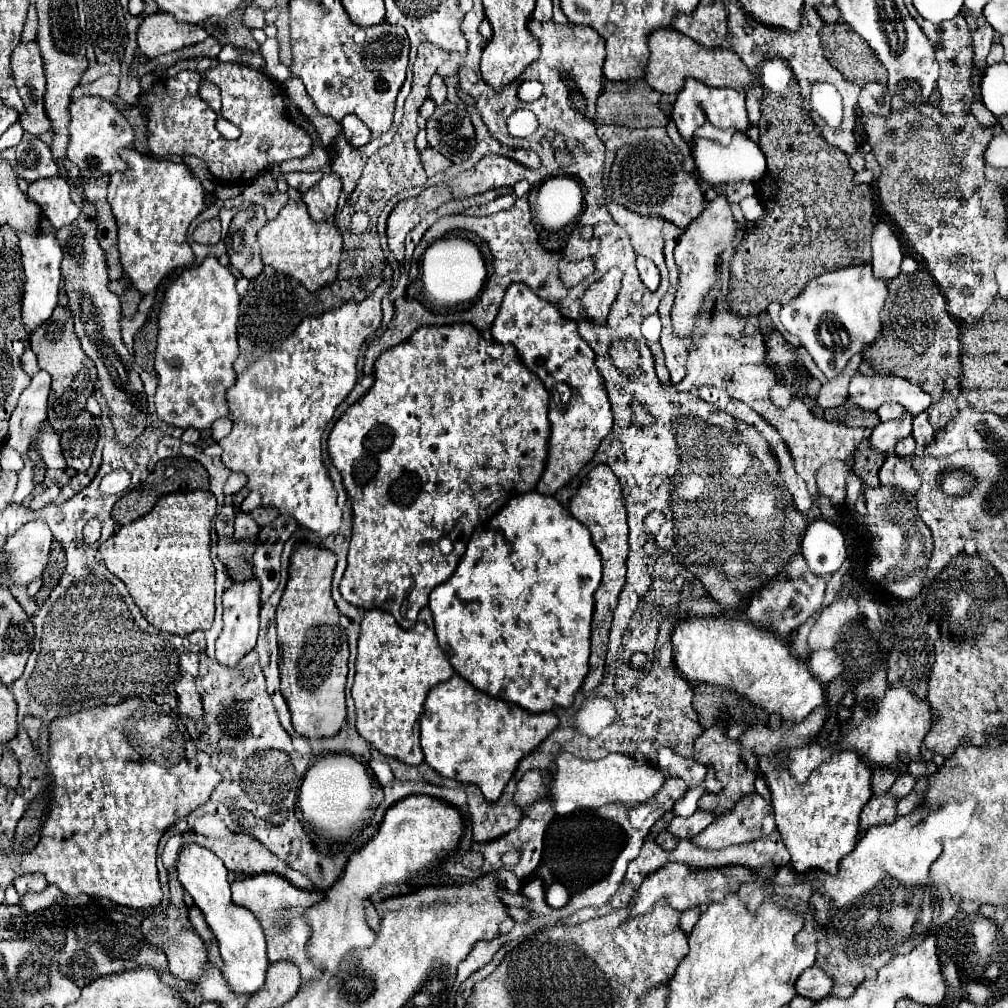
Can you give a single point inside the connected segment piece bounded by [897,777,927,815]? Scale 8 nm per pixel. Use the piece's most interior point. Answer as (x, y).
(907, 804)

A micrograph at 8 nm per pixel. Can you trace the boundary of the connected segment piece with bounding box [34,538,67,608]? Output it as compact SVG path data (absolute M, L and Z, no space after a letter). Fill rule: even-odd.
M53 538L51 549L49 549L49 555L47 555L47 565L45 565L45 569L43 569L43 575L41 575L41 577L43 577L43 584L34 597L38 608L45 603L42 601L47 601L53 587L59 583L59 579L61 579L61 575L65 570L65 565L67 565L67 561L65 561L63 546L61 543L57 543Z

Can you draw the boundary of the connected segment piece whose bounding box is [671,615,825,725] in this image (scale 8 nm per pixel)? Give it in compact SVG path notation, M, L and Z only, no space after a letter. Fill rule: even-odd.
M727 615L685 619L675 627L671 635L671 643L673 643L673 661L677 671L683 675L683 679L691 683L711 683L731 689L743 695L745 699L749 699L751 703L763 707L769 715L773 713L781 715L781 723L785 725L801 723L815 707L819 707L825 701L825 687L819 681L815 681L807 663L793 657L791 647L783 643L775 633L755 627L753 623L747 623L743 619L733 619Z

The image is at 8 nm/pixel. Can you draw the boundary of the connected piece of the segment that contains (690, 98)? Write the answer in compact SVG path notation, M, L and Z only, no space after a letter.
M687 79L683 91L677 95L671 119L675 121L677 131L681 133L681 137L687 143L693 143L693 131L697 127L701 127L701 123L703 123L705 113L699 105L699 97L709 91L711 91L711 87L707 87L705 83L697 81L697 79Z

